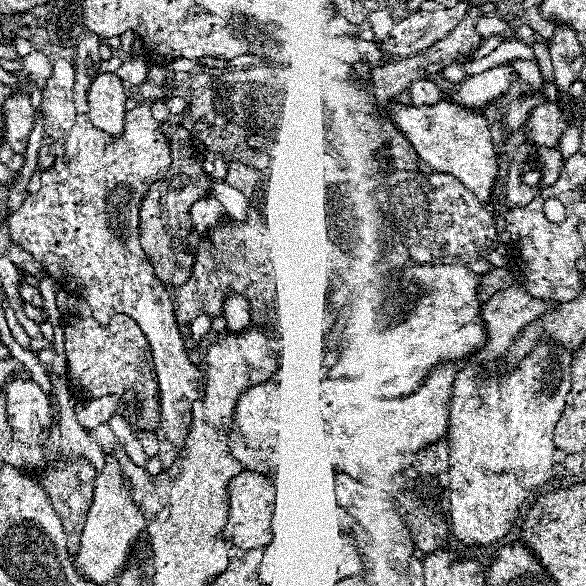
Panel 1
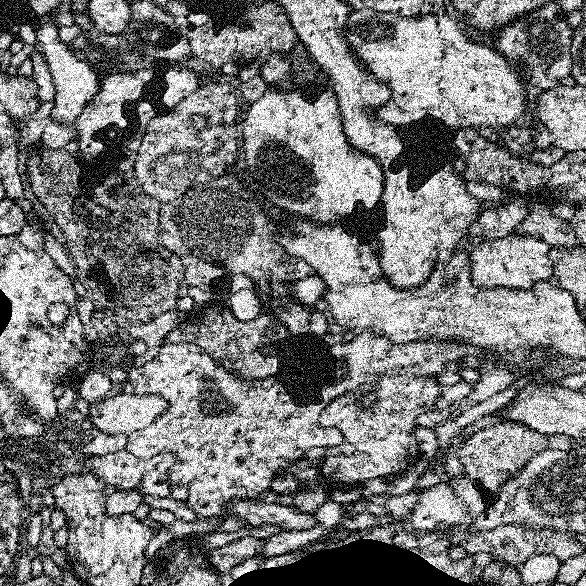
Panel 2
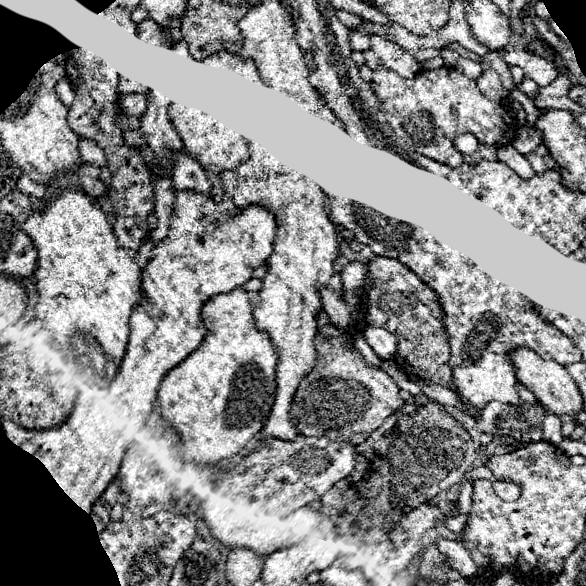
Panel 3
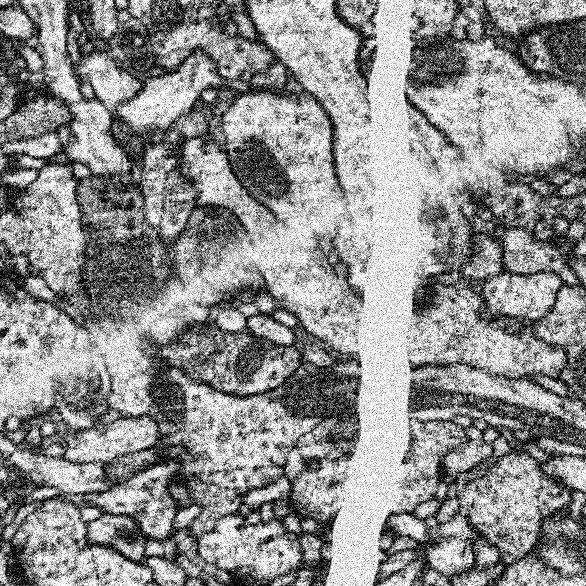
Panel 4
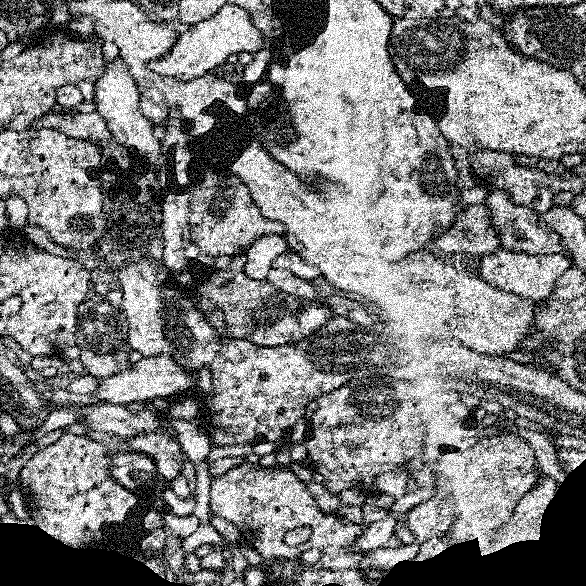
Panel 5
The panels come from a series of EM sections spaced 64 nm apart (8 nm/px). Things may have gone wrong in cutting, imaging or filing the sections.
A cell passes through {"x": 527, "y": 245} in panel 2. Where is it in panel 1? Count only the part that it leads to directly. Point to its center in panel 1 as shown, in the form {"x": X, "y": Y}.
{"x": 251, "y": 502}

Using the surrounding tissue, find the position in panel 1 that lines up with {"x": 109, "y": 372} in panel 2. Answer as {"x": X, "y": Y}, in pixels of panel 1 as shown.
{"x": 148, "y": 83}

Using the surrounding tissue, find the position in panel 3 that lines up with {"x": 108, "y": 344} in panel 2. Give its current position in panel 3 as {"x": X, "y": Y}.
{"x": 508, "y": 439}

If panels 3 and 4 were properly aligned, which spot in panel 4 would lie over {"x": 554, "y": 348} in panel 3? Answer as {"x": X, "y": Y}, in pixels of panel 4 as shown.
{"x": 122, "y": 469}

